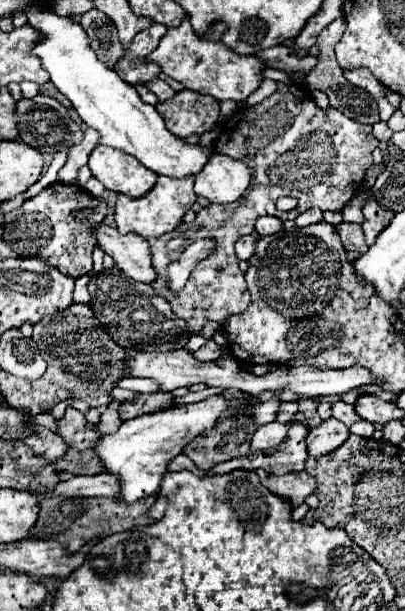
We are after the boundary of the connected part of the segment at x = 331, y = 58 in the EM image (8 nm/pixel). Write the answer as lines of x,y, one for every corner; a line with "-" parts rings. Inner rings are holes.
337,18
335,22
331,22
325,30
321,30
319,38
317,38
317,48
319,48
319,56
317,56
317,64
315,68
307,74
307,86
309,90
321,90
329,96
329,102
333,108
341,110
343,114
349,114
349,118
357,118
357,122
365,122
365,124
375,124
379,122
379,112
377,112
377,102
373,98
369,98
369,94
365,94
365,90
357,90
357,86
353,86
351,82
345,80
343,70
337,66
335,60
335,46
341,40
341,34
345,32
345,20

